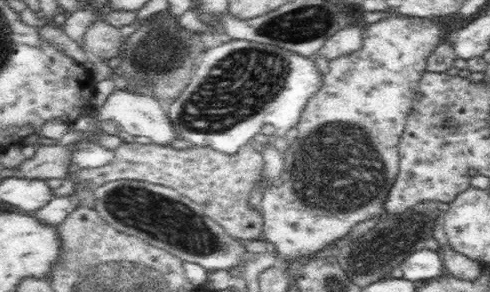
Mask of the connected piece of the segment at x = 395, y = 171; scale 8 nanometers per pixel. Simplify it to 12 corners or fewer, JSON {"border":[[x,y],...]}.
{"border":[[441,21],[329,63],[257,239],[288,266],[388,214]]}

